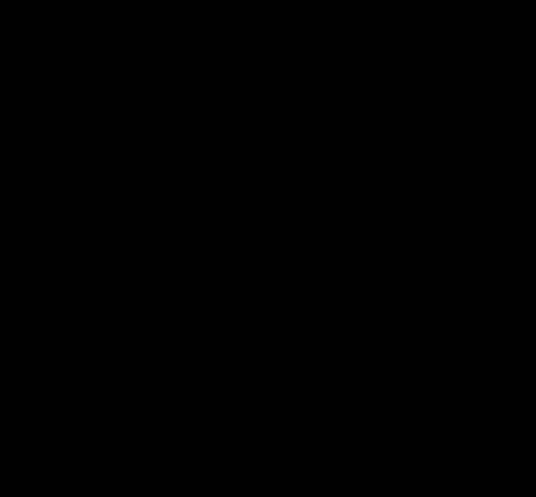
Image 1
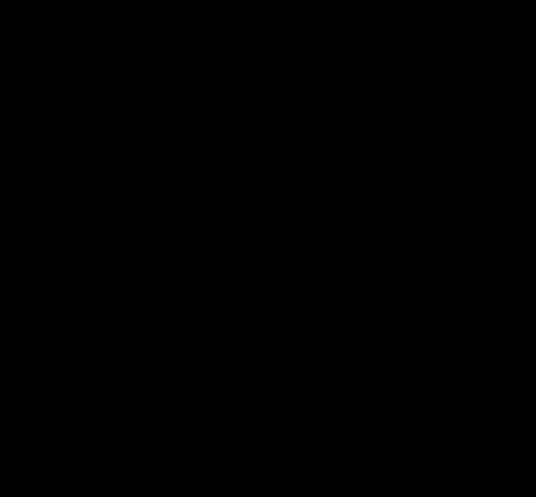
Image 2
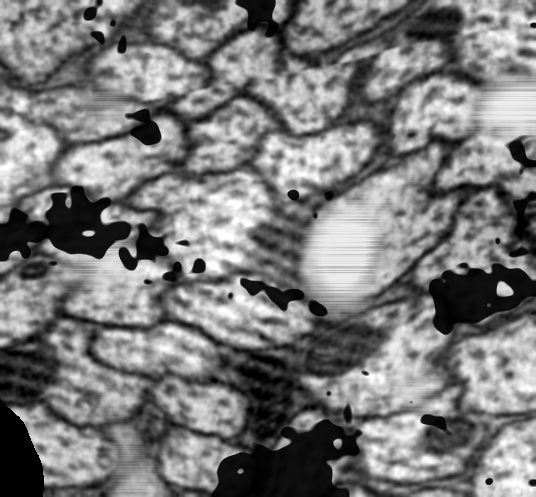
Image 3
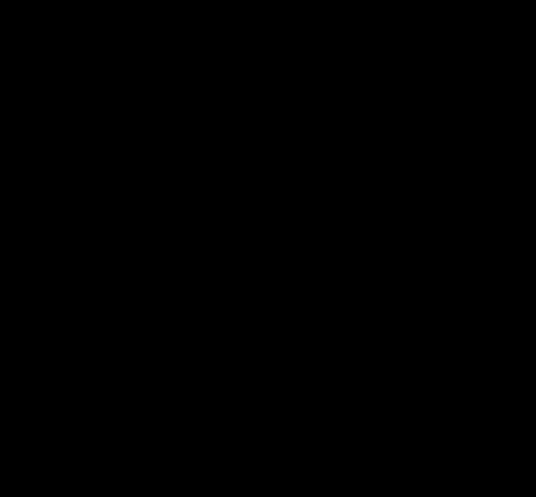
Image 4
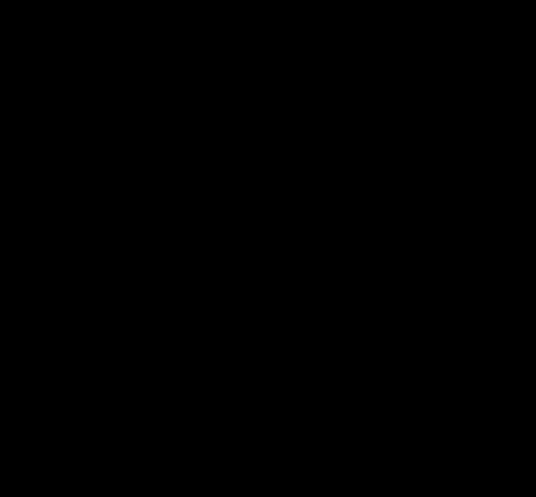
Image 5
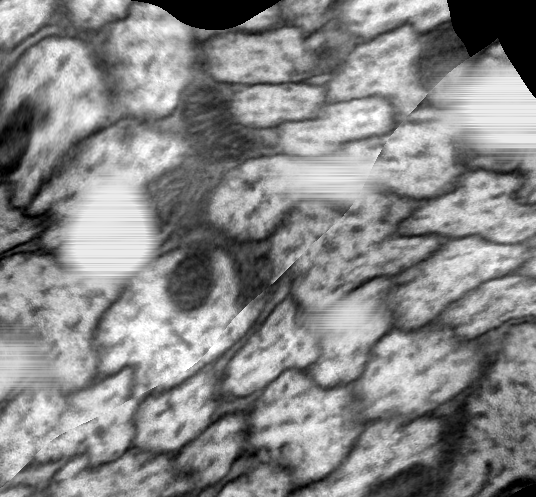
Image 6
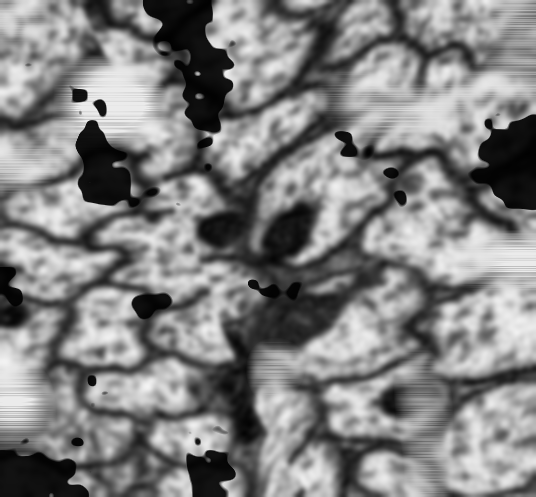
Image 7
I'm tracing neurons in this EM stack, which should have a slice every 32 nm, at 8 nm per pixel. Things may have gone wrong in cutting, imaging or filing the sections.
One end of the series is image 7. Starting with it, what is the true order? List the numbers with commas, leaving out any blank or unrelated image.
7, 3, 6

